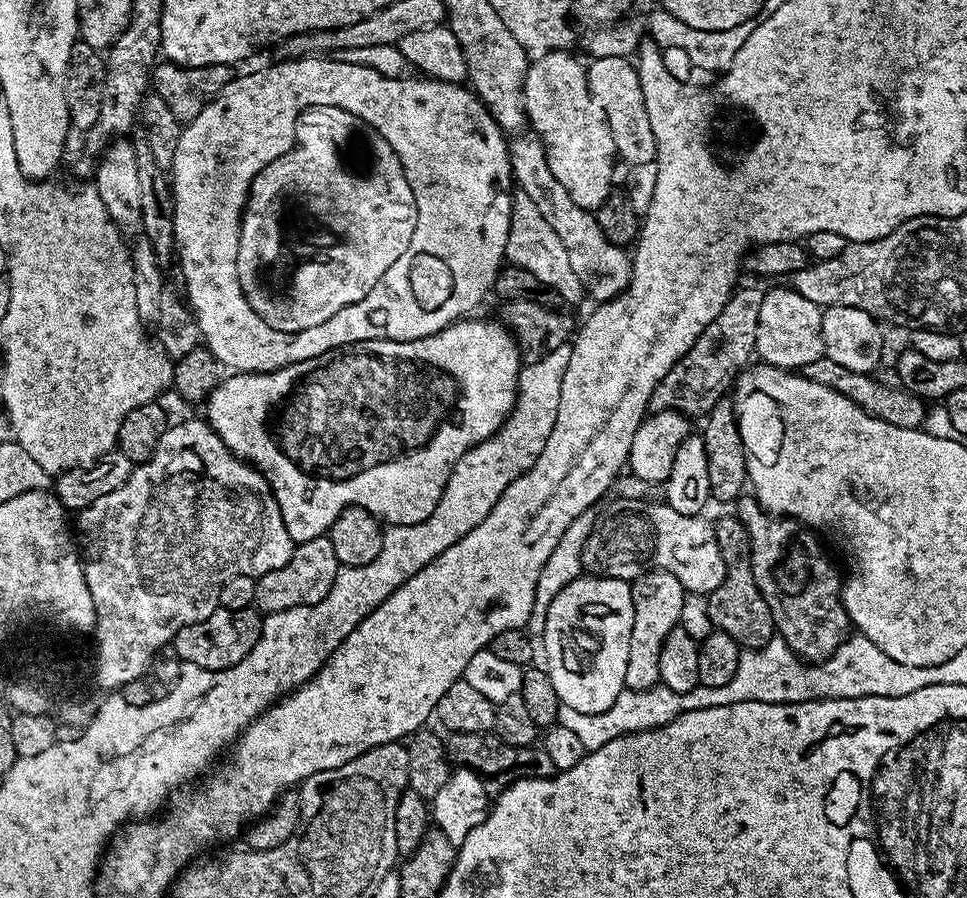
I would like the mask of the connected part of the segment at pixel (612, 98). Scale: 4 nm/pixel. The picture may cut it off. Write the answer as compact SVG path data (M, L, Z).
M598 57L587 65L588 89L593 100L606 114L610 134L614 138L616 155L625 165L650 164L656 158L654 130L650 126L650 114L642 96L642 82L636 73L635 63L629 57Z

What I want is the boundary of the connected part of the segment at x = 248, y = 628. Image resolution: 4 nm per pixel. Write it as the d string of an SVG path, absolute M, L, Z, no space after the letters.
M219 607L202 622L194 622L190 626L182 626L176 632L170 645L171 651L185 664L202 666L211 672L220 672L223 668L234 666L254 650L260 637L261 613L255 607L242 610L226 610Z

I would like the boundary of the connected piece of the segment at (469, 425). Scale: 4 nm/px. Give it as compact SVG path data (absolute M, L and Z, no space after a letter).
M461 318L449 324L441 332L417 340L359 340L357 344L345 344L342 348L333 348L309 360L297 364L287 364L285 368L276 368L273 372L236 372L225 375L218 387L208 396L206 423L235 456L260 472L272 487L286 530L290 538L301 544L325 535L329 526L352 504L370 510L377 520L385 525L421 524L434 514L454 466L466 454L469 448L478 446L484 440L496 435L504 426L504 421L516 406L516 397L520 387L522 371L522 349L513 333L496 320L472 320Z

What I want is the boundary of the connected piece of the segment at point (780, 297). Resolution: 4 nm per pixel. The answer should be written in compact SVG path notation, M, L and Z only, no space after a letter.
M791 286L767 289L762 298L762 306L758 310L755 355L776 368L808 370L811 364L825 359L822 338L823 317L824 313L819 303L804 298Z

